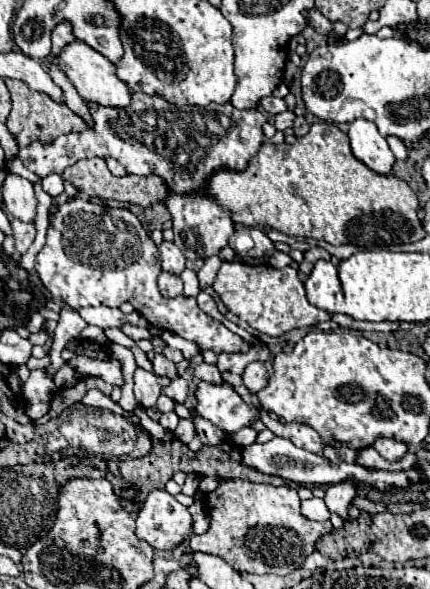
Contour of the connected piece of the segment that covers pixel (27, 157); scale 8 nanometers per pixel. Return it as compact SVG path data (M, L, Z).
M132 93L130 115L128 109L102 107L90 103L90 113L96 123L96 129L86 129L84 133L70 133L56 137L54 143L32 143L20 149L18 157L24 167L46 177L50 173L62 173L68 165L74 165L78 159L86 157L114 157L128 173L134 175L160 175L170 195L166 207L172 213L174 223L174 243L184 253L186 259L206 259L218 255L222 247L228 245L230 235L234 233L234 223L230 211L216 205L212 197L198 193L208 175L216 169L228 167L234 171L246 169L250 157L262 145L264 133L262 125L266 117L258 109L234 109L230 103L210 105L210 107L176 107L162 97L150 97L144 93Z

